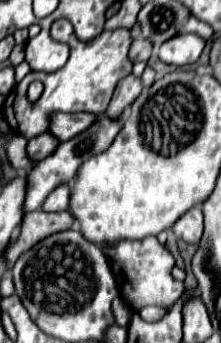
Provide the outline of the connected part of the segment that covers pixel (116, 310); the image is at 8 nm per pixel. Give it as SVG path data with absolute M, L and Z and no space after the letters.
M113 301L113 315L117 319L117 325L127 327L127 323L131 319L131 309L123 301Z

